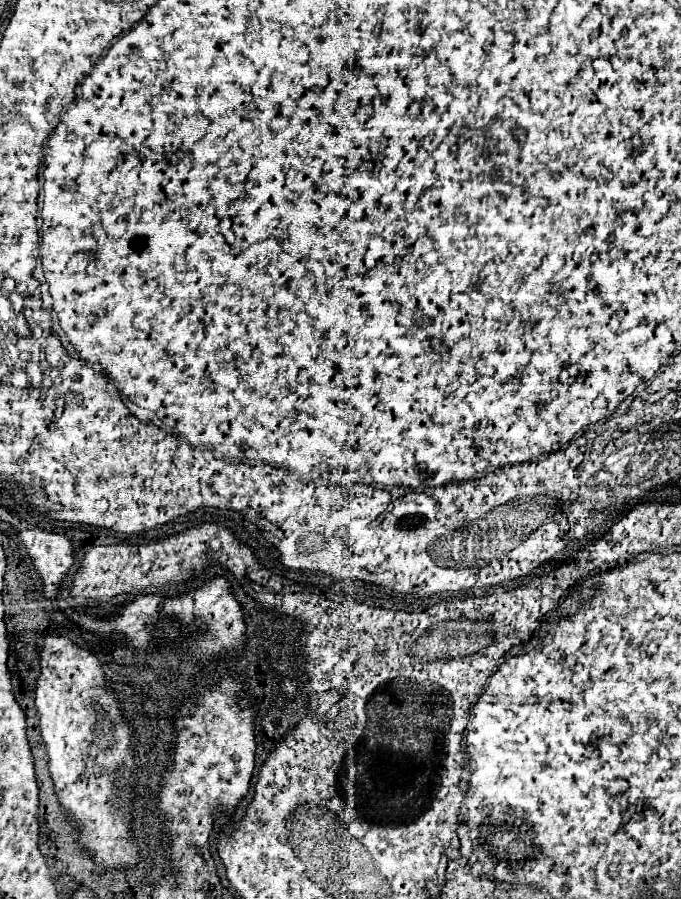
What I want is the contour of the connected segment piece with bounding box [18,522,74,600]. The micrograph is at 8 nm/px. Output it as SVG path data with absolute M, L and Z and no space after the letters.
M20 522L18 532L20 542L26 546L28 556L32 556L32 564L36 572L42 576L44 596L48 600L58 596L58 584L66 576L66 572L74 564L74 548L72 542L64 534L50 534L38 528L30 528Z

